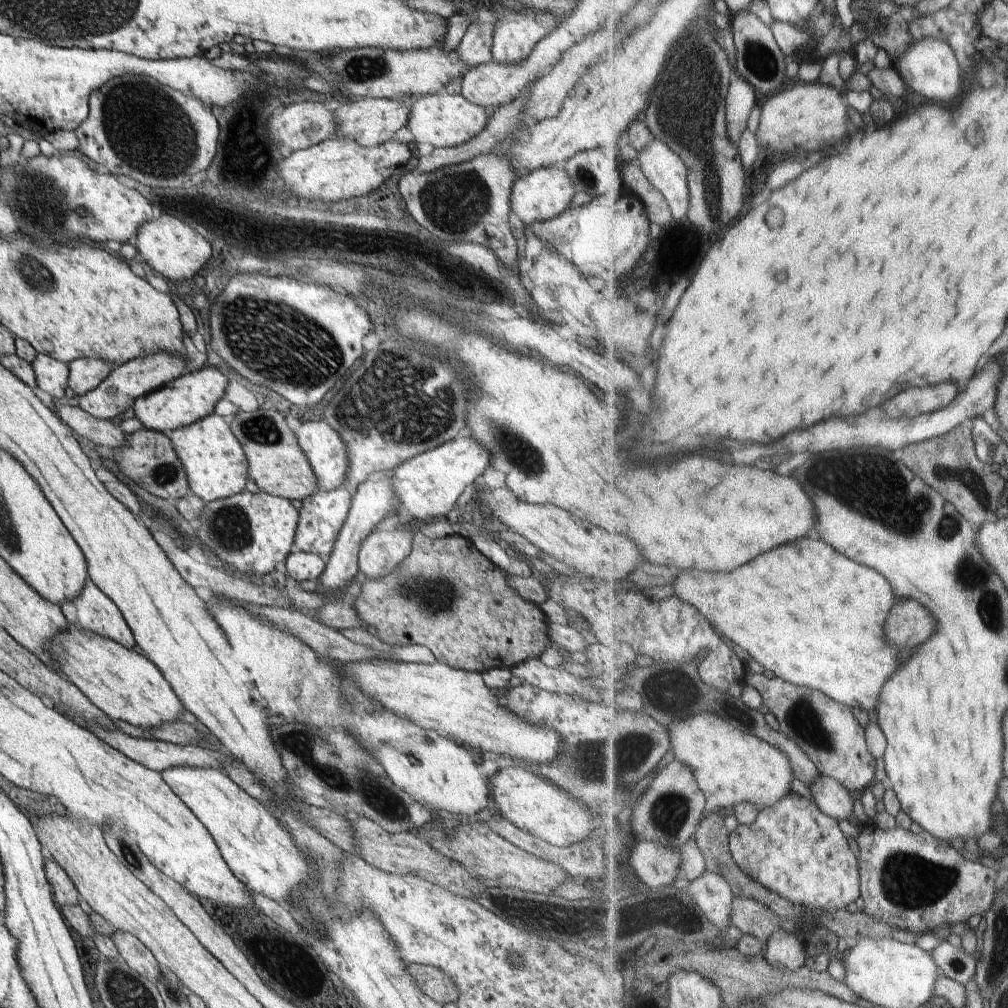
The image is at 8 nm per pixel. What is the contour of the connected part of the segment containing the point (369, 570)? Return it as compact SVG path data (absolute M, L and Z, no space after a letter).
M411 524L388 525L384 530L371 532L365 538L357 562L367 580L384 578L410 557L415 530L416 526Z

